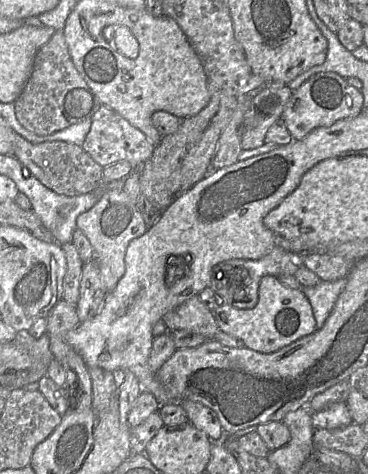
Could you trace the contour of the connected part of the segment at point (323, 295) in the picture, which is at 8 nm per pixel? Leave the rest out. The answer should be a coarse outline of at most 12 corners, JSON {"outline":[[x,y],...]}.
{"outline":[[346,279],[302,288],[317,329],[328,318]]}

